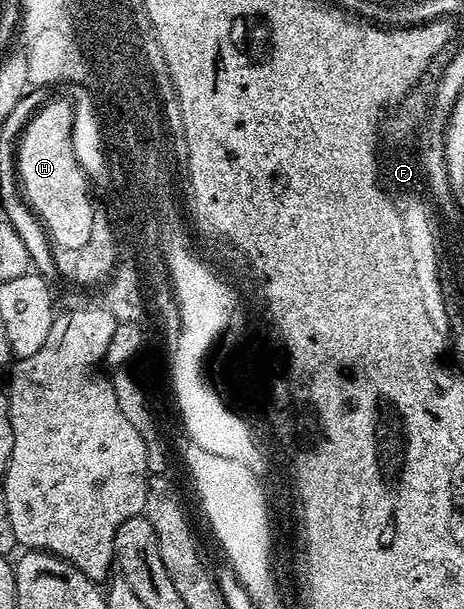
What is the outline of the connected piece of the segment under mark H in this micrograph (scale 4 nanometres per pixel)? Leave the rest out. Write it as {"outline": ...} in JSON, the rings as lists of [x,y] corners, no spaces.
{"outline":[[[53,98],[33,115],[18,140],[18,183],[29,207],[48,232],[49,240],[57,248],[65,247],[68,253],[79,250],[76,243],[83,243],[86,223],[91,222],[92,195],[88,192],[89,178],[84,174],[72,148],[72,121],[74,107],[64,99]]]}

